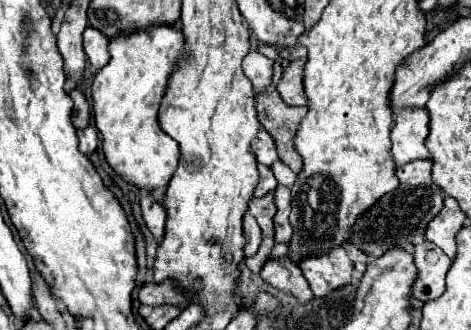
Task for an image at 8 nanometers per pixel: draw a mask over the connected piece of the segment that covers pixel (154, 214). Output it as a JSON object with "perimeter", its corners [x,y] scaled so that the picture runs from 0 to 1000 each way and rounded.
{"perimeter":[[[321,591],[299,603],[299,645],[304,645],[304,670],[312,682],[312,694],[321,700],[321,712],[342,730],[346,700],[350,700],[350,633],[342,615],[333,615]]]}

